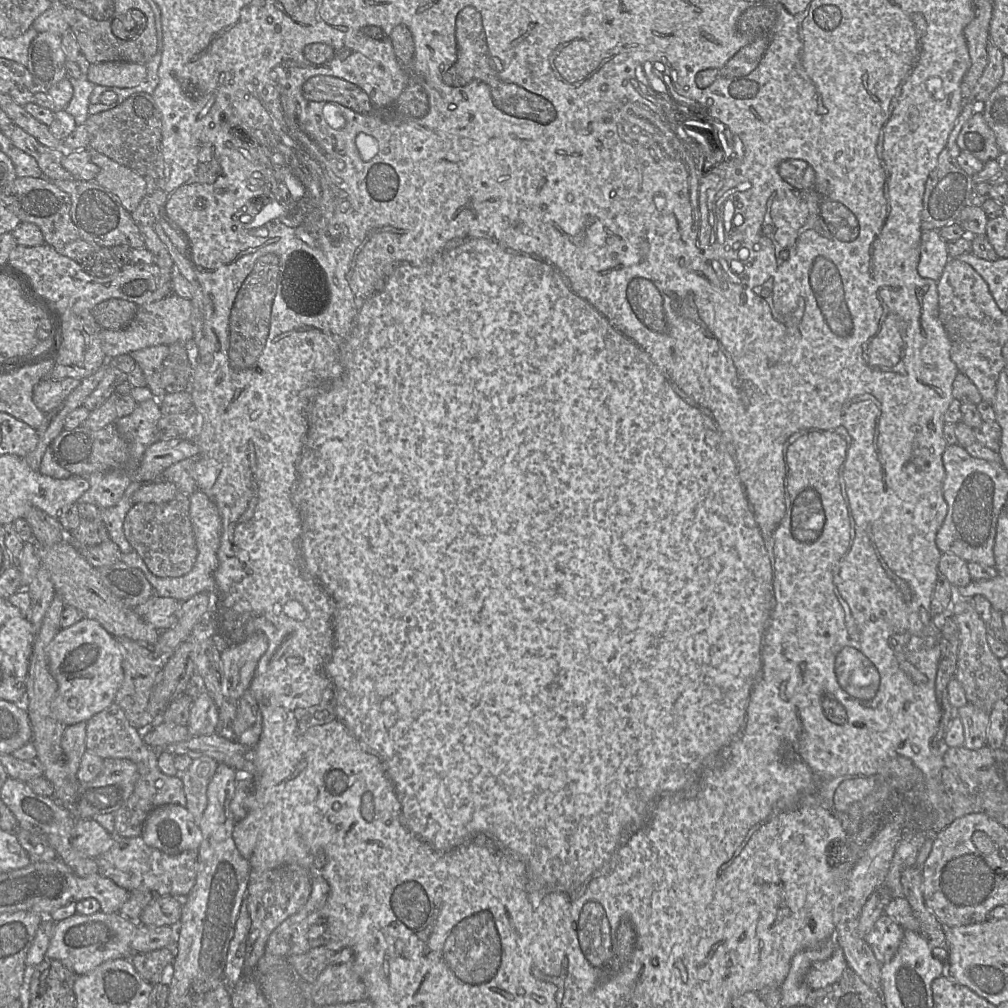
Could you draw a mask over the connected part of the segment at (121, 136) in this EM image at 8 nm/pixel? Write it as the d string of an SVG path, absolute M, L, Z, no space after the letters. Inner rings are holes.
M137 92L121 104L96 114L85 121L89 133L89 148L109 157L117 163L131 168L146 182L145 194L131 217L138 227L147 248L154 256L154 263L173 276L174 262L167 247L158 238L154 226L162 218L165 200L164 161L161 153L161 114L152 94Z

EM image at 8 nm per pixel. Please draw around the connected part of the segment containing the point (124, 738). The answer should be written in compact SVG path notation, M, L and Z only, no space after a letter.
M116 702L92 716L86 723L86 750L102 759L128 759L137 766L138 778L134 790L128 800L114 812L115 837L141 836L144 823L154 809L167 804L186 805L181 777L162 773L157 764L159 751L145 744L142 732L130 724L124 710Z

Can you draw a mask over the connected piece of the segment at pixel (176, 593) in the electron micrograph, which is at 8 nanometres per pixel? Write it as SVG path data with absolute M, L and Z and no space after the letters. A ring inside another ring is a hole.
M197 490L189 496L189 514L192 522L196 545L197 558L193 568L180 577L159 577L154 575L146 566L143 559L136 551L122 553L121 561L129 566L140 569L149 583L154 588L154 595L171 597L179 602L184 602L201 592L214 593L216 591L215 572L218 568L218 549L221 537L221 516L216 504L202 491Z

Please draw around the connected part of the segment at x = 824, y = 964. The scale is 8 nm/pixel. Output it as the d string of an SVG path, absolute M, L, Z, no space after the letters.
M837 946L831 957L812 963L806 973L805 982L812 990L824 988L836 982L847 967L844 952Z

